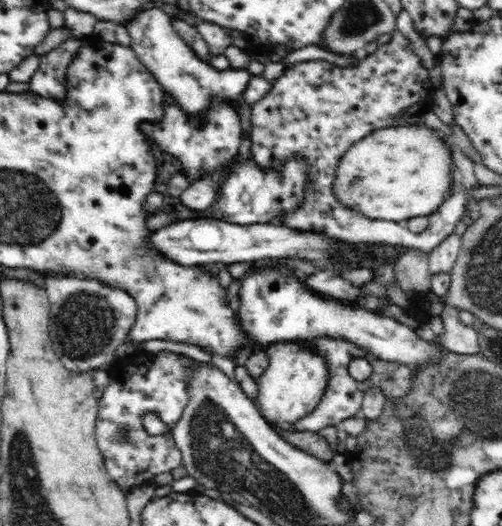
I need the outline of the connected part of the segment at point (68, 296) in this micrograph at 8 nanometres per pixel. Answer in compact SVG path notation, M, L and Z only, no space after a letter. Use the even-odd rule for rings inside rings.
M79 276L43 277L39 282L46 290L50 306L49 336L55 354L61 359L67 370L81 374L90 369L113 367L116 362L117 348L127 341L137 315L136 300L124 290L107 286L95 279Z

